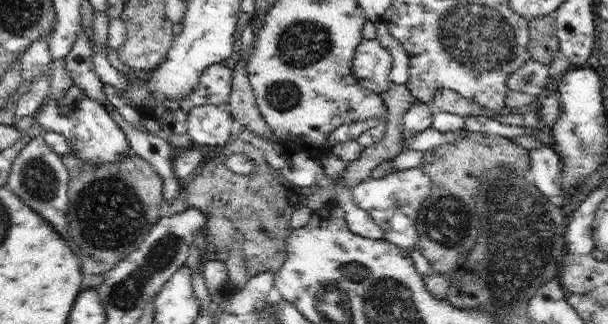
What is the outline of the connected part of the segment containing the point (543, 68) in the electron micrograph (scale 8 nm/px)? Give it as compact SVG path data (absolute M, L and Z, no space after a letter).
M528 60L522 68L514 71L508 77L506 86L508 90L522 91L526 94L542 94L543 96L548 92L546 84L548 82L548 75L550 66L536 62L536 60Z

